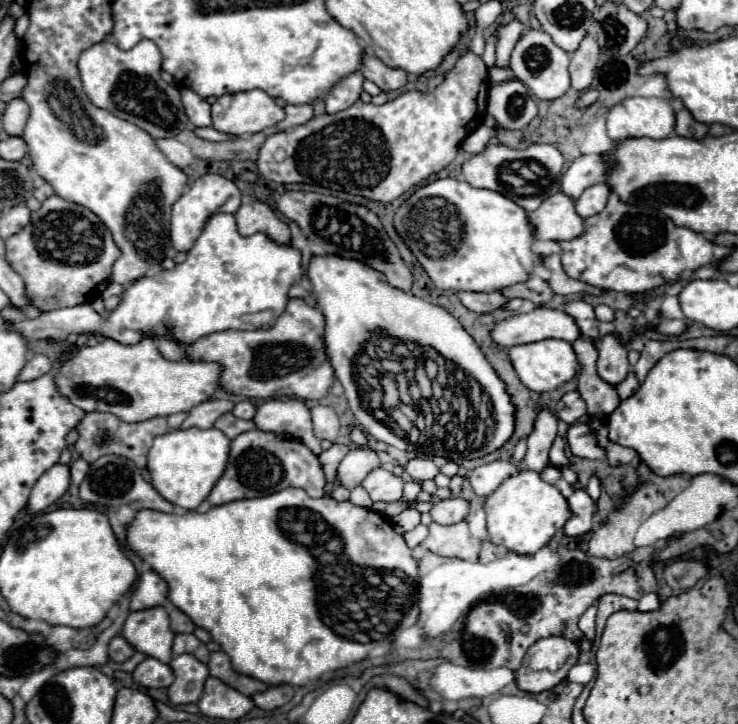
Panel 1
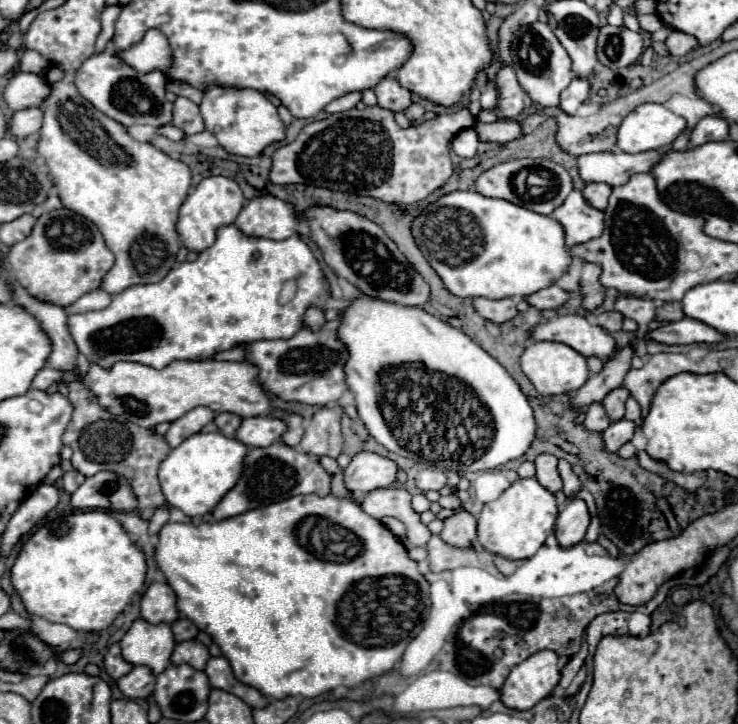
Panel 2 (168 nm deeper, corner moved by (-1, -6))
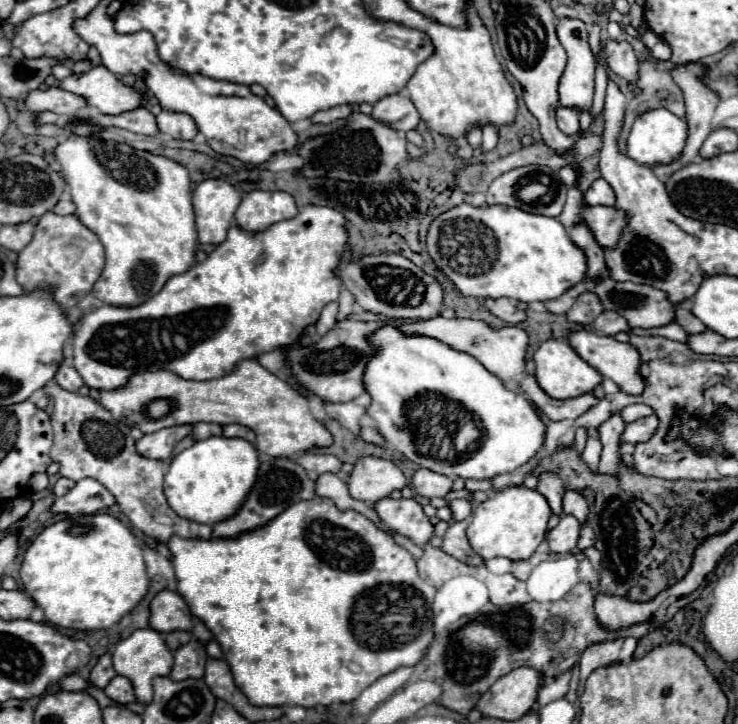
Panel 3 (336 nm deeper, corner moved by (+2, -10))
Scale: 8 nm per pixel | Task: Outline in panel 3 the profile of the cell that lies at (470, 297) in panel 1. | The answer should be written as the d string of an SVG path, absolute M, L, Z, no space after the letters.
M489 298L487 300L487 306L489 306L489 310L497 318L505 320L507 324L521 324L527 318L527 312L525 310L519 310L509 298L497 298L497 300Z

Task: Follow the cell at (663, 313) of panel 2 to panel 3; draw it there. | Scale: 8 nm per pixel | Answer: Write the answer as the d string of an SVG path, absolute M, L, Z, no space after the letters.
M679 306L677 308L677 324L681 324L687 332L691 332L691 334L701 334L701 332L707 332L707 326L701 322L701 320L697 320L685 306Z

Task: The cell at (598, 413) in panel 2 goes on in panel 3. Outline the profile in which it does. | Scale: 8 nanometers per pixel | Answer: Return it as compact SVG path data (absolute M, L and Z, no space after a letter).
M589 432L589 438L587 438L587 446L585 446L585 452L583 452L583 460L585 464L591 468L591 472L597 470L597 464L599 464L599 456L601 456L601 442L599 442L599 436L595 432Z

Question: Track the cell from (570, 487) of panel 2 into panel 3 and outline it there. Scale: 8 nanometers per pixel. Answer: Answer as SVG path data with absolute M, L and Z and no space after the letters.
M567 490L567 492L565 492L563 512L575 516L581 524L583 524L583 522L587 520L587 516L589 516L589 508L587 508L585 498L581 498L581 494L577 494L577 492L573 492L573 490Z

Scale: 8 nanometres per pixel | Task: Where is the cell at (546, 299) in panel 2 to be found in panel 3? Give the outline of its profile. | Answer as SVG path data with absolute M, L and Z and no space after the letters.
M603 276L601 280L595 278L585 278L583 282L579 282L577 286L573 286L571 290L567 290L563 296L545 302L545 306L549 308L549 312L553 314L565 314L577 300L577 296L585 294L585 292L593 292L599 296L599 302L603 304L605 310L613 310L619 316L623 316L627 320L627 324L635 330L651 330L651 328L661 328L667 326L671 322L675 322L675 308L677 304L673 304L667 294L663 290L657 290L653 286L647 284L635 284L635 282L617 282L611 276Z

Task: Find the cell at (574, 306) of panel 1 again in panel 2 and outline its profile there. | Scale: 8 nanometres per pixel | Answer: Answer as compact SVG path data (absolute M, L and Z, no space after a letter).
M604 312L604 314L600 314L600 328L604 328L606 332L616 332L616 330L620 330L620 326L622 326L622 314L620 312Z

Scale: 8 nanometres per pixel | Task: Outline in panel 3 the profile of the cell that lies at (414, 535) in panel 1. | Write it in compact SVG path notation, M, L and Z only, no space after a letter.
M383 498L375 504L375 512L379 514L381 522L417 546L425 546L433 536L433 524L417 500Z

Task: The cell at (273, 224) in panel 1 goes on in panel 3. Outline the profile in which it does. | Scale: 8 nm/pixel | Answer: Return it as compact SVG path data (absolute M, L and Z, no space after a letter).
M251 190L241 200L235 212L235 222L243 230L261 232L275 222L293 218L295 214L297 214L295 200L287 192Z

